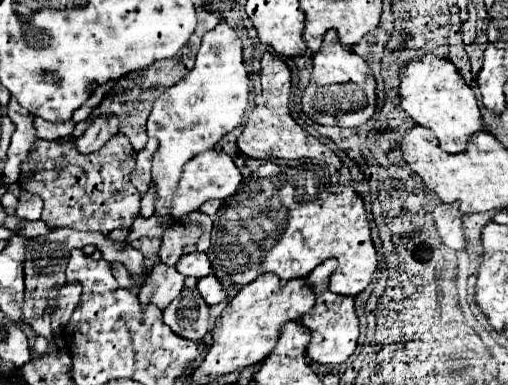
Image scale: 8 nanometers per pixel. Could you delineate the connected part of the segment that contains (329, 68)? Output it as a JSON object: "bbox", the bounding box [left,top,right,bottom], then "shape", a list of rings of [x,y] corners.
{"bbox":[301,31,377,127],"shape":[[[327,31],[323,47],[313,55],[313,75],[301,99],[303,113],[319,123],[333,127],[359,127],[377,111],[377,83],[363,57],[345,49],[337,31]]]}

